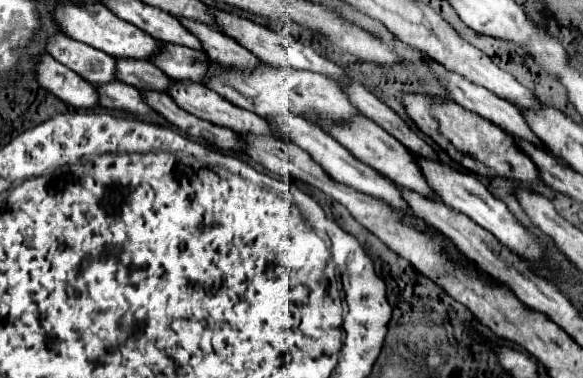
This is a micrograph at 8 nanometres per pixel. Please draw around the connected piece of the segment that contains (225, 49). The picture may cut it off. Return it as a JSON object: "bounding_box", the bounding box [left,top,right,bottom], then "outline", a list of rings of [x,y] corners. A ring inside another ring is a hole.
{"bounding_box":[179,17,259,69],"outline":[[[179,17],[179,21],[201,41],[203,51],[213,61],[219,61],[219,63],[235,67],[235,69],[253,69],[259,65],[259,59],[251,51],[243,49],[235,39],[231,39],[195,19]]]}

